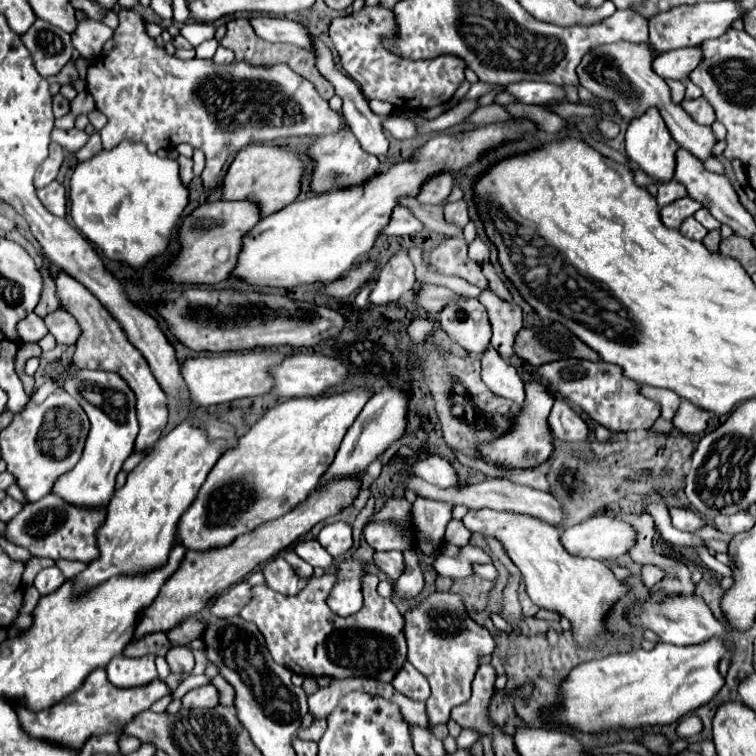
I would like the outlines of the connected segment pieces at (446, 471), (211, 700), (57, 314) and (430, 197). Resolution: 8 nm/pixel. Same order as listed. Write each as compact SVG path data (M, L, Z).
M430 455L426 459L420 459L418 463L414 463L412 473L420 475L422 479L438 487L452 487L458 483L458 471L450 461L446 461L440 455Z
M212 685L196 687L182 697L184 709L196 709L196 707L198 709L210 709L210 707L216 707L216 703L220 703L220 693Z
M58 307L54 313L48 313L44 317L44 323L46 323L48 331L56 337L56 341L64 343L64 345L76 343L76 339L80 335L80 327L78 327L76 319L70 313L66 313L62 307Z
M444 171L444 175L436 175L436 179L428 179L428 183L420 187L420 195L416 199L420 199L420 203L440 205L450 195L452 185L454 185L452 175Z

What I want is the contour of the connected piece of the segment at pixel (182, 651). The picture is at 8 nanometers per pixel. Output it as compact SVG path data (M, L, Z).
M172 647L166 653L166 661L172 673L190 673L194 667L194 657L192 651L186 647Z

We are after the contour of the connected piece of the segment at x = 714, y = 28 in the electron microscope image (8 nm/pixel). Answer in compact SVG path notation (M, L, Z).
M718 1L718 3L698 3L698 5L684 5L674 7L672 11L654 15L648 19L650 27L650 47L656 53L666 53L680 47L696 47L706 39L720 37L726 29L732 27L732 21L742 17L742 11L734 1Z

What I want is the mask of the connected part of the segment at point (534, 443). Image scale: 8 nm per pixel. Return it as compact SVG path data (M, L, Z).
M526 383L528 385L528 405L522 409L522 413L516 417L514 421L514 427L508 435L492 441L492 443L482 443L480 445L480 455L486 457L486 459L492 459L494 463L504 463L504 465L510 465L510 467L536 467L536 465L542 465L550 453L552 453L552 437L550 437L550 431L548 431L548 423L546 423L546 417L552 409L552 403L554 403L554 397L548 393L548 389L540 383Z

